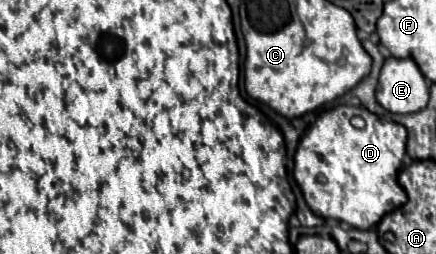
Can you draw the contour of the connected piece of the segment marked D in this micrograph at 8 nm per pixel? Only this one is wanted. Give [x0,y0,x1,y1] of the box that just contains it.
[294,106,408,230]

